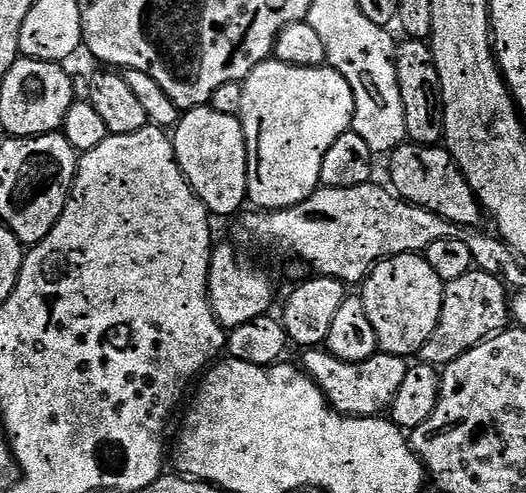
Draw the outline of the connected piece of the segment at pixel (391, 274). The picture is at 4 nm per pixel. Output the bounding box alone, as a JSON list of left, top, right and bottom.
[360,253,444,356]

